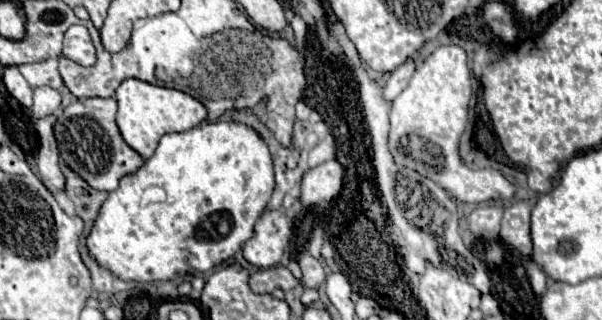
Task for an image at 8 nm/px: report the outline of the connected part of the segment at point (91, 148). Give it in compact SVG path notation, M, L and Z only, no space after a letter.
M91 97L69 103L65 109L57 113L55 121L59 157L77 177L83 177L83 181L87 181L93 189L99 191L115 191L123 175L135 173L145 163L145 159L139 157L139 153L135 153L135 149L131 149L123 141L119 127L115 123L115 113L117 113L115 99Z

